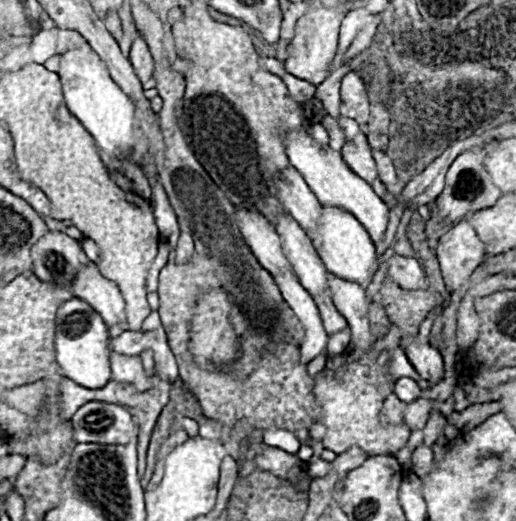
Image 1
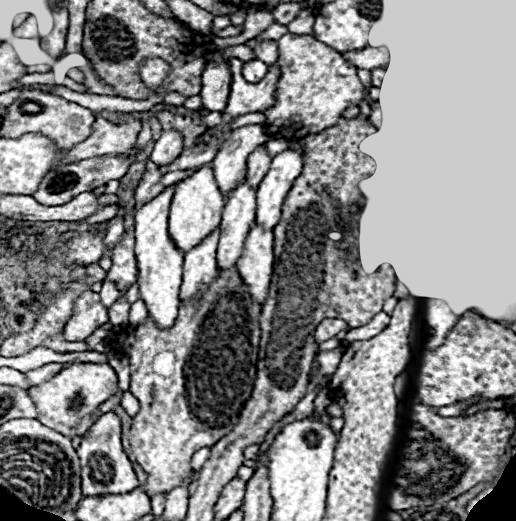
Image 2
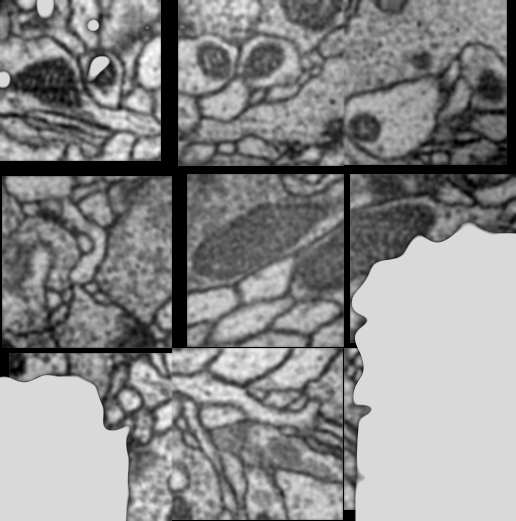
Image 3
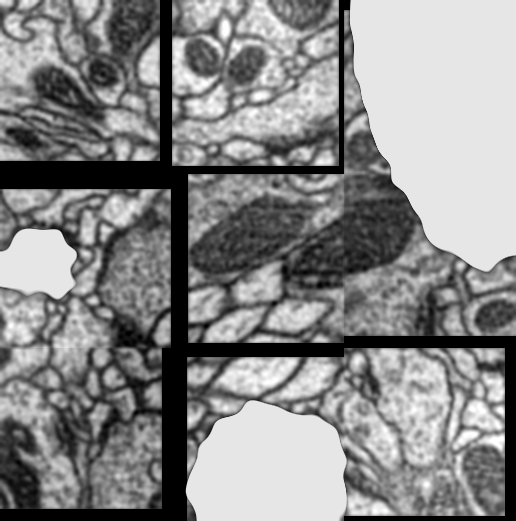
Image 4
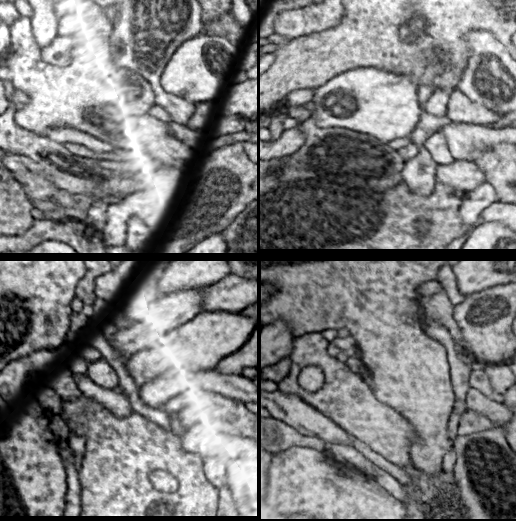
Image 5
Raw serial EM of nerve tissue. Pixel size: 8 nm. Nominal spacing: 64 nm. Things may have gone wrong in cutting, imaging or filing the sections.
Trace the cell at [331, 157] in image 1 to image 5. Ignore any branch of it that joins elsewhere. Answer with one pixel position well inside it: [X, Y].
[267, 350]

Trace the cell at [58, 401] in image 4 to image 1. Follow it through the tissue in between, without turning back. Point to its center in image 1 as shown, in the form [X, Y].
[422, 458]

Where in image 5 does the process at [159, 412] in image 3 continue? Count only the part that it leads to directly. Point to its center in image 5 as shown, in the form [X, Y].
[199, 346]

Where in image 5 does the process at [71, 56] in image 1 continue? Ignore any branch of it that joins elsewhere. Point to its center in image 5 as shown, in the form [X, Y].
[380, 104]

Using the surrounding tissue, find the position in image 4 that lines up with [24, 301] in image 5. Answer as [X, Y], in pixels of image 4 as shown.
[2, 302]

